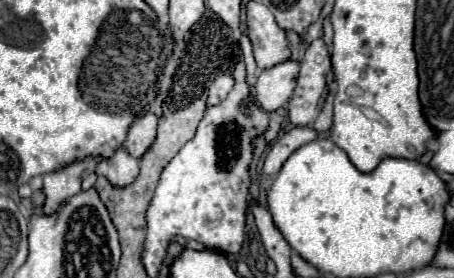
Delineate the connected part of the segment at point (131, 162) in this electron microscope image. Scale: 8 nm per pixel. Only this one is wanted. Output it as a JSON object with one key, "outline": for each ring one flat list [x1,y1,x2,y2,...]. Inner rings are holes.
{"outline":[[123,147,113,157,103,159,97,165,97,175,109,179,109,183,117,185,117,189,131,185,137,179,137,173,139,173,139,161,133,159]]}

